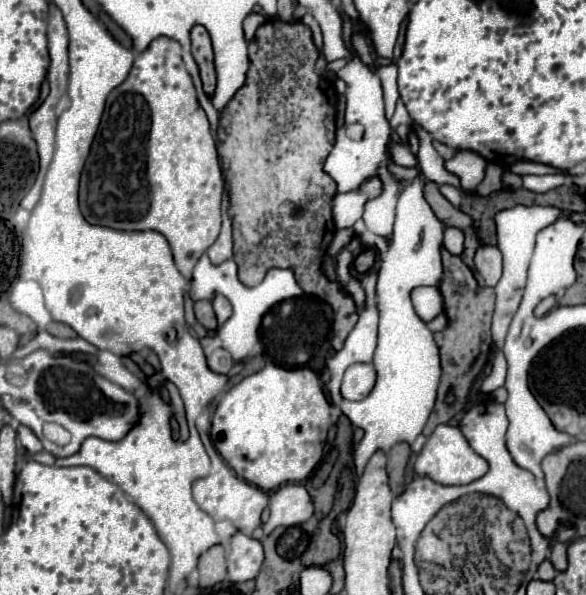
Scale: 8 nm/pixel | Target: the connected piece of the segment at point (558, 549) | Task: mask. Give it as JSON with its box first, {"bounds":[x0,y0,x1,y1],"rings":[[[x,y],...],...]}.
{"bounds":[551,541,567,571],"rings":[[[555,541],[553,547],[551,547],[551,563],[557,571],[565,571],[565,567],[567,567],[565,551],[567,551],[567,545],[561,543],[561,541]]]}

